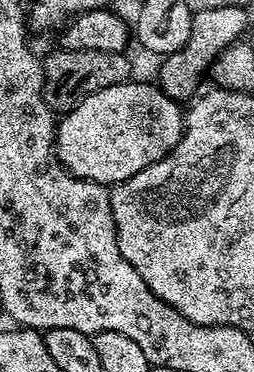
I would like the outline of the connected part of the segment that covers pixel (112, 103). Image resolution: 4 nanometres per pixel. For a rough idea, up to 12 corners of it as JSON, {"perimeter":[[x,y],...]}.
{"perimeter":[[155,83],[98,90],[56,125],[72,175],[115,186],[168,155],[184,112]]}

